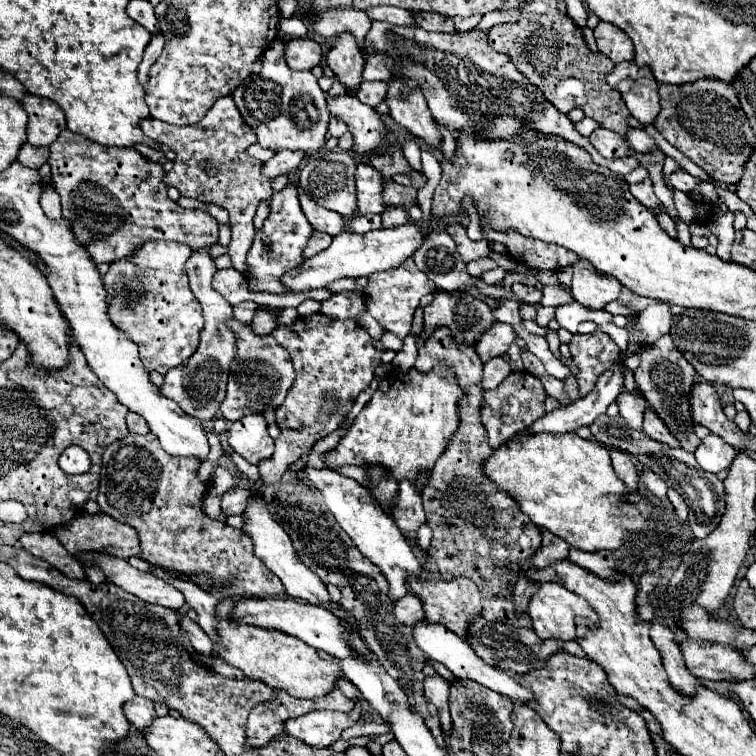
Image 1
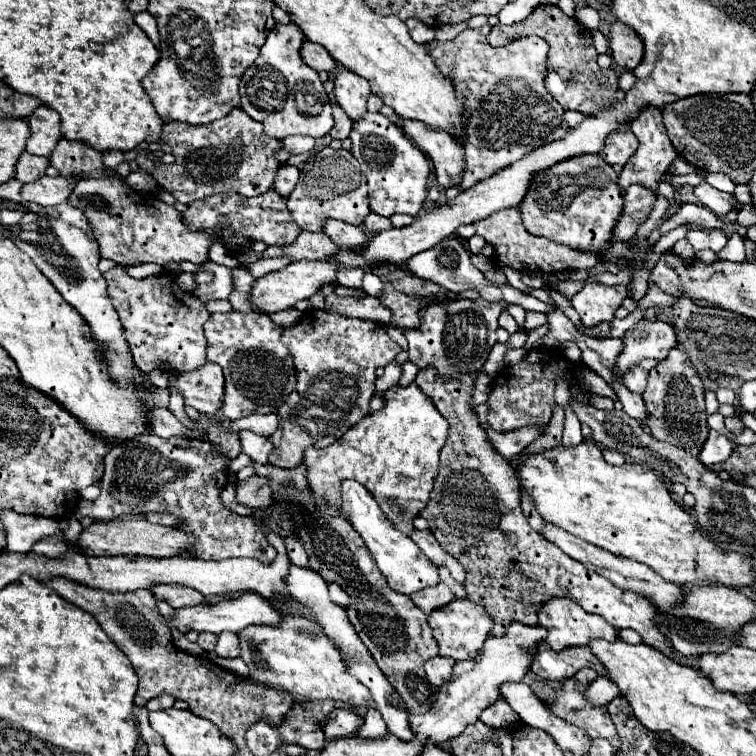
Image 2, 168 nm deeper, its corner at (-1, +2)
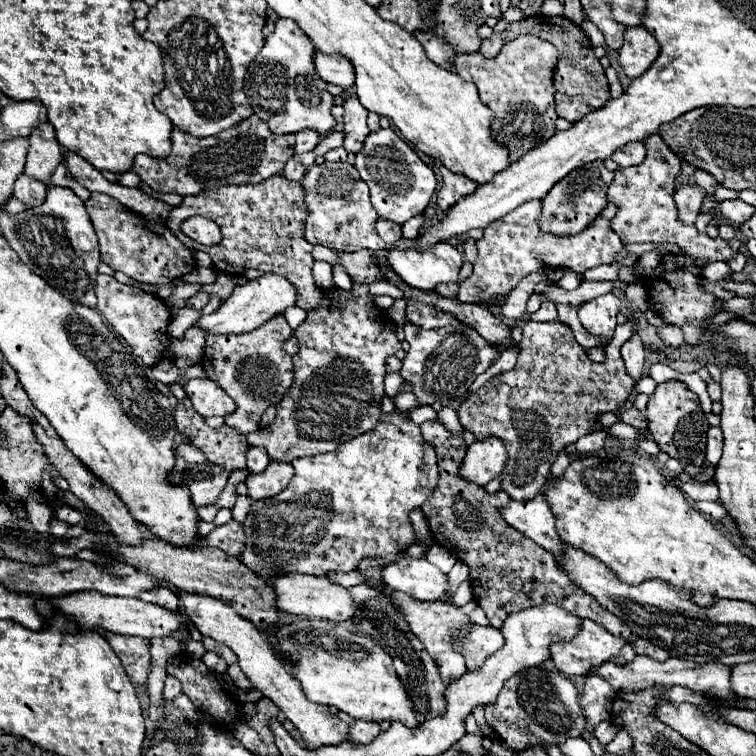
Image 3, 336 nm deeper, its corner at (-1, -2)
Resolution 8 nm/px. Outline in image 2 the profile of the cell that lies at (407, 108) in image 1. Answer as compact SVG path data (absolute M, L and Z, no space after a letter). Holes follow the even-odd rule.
M401 118L403 132L433 160L435 174L441 186L461 184L461 174L465 170L465 154L461 146L449 136L445 130L427 128L419 120L405 120Z

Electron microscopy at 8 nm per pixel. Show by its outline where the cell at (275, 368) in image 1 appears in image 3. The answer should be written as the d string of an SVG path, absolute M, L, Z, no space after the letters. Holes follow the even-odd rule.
M273 316L269 324L247 332L231 336L207 336L203 368L207 376L219 384L237 404L235 416L225 416L225 424L241 434L259 430L261 414L283 398L283 394L293 384L293 362L291 356L283 352L283 342L291 336L291 328L283 316Z

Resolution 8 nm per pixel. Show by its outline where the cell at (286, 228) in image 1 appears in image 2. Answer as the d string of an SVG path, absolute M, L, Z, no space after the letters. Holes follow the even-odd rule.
M283 164L283 166L279 168L279 172L277 172L277 178L275 178L275 182L273 182L273 188L275 188L283 198L287 198L289 192L293 192L297 180L299 180L299 170L297 170L295 166L285 166L285 164Z

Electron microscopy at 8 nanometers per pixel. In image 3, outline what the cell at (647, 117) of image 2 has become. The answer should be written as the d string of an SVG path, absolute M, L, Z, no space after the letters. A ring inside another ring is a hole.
M653 134L645 140L647 158L639 166L619 167L611 186L607 188L607 200L617 206L617 214L611 220L613 232L621 238L623 244L631 242L669 242L681 248L681 256L661 256L659 264L651 274L643 274L641 282L647 286L649 298L655 302L651 310L661 316L667 324L679 326L685 336L685 344L697 346L703 342L703 332L707 328L707 318L715 316L721 310L721 300L701 290L703 268L709 262L729 262L743 248L743 238L735 236L723 240L721 236L711 238L701 234L695 226L685 226L679 222L677 206L673 202L675 180L681 170L681 160L671 152L659 134Z

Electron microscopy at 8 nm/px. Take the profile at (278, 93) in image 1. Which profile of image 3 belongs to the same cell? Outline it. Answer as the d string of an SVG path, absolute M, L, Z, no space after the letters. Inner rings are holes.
M277 18L273 34L265 40L265 46L249 64L245 94L253 112L269 124L273 134L295 134L307 128L327 134L335 128L335 118L331 114L335 102L327 92L327 82L317 76L313 56L315 48L301 28L289 18Z

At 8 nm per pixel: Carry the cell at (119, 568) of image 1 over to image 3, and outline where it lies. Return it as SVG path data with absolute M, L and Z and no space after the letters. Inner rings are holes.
M181 592L179 602L185 606L187 616L193 620L193 624L203 636L209 636L213 640L219 640L221 644L227 644L237 654L239 666L245 672L245 676L251 680L253 688L257 688L265 698L273 700L273 704L285 714L285 718L295 724L295 728L301 732L309 750L315 750L321 746L335 746L347 740L349 724L341 722L335 714L331 714L329 706L319 706L307 700L305 692L301 692L301 684L297 684L297 678L287 672L285 662L275 656L267 638L249 620L241 618L231 606L223 604L221 600L213 600L209 596Z

